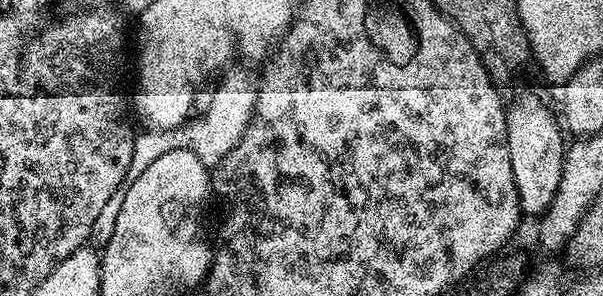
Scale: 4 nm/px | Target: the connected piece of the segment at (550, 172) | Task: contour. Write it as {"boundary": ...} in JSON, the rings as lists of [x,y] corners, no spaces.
{"boundary":[[[536,93],[518,94],[516,100],[507,106],[506,123],[510,167],[514,171],[514,183],[518,187],[520,211],[521,214],[528,216],[529,213],[536,219],[547,213],[558,191],[558,183],[562,183],[566,150],[566,140],[560,134],[562,125],[557,114],[552,114]]]}

